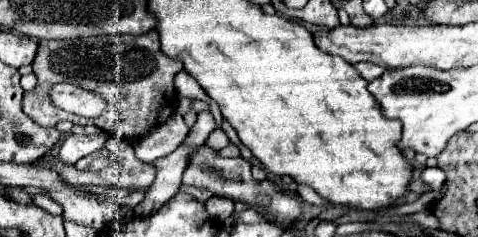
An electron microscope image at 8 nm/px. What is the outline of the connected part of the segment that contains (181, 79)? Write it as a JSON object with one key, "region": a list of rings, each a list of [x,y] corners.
{"region":[[[185,70],[180,71],[174,79],[174,86],[178,94],[192,94],[192,96],[196,96],[197,100],[206,101],[209,104],[210,112],[217,113],[216,127],[221,128],[223,117],[217,103],[206,94],[191,75]]]}

